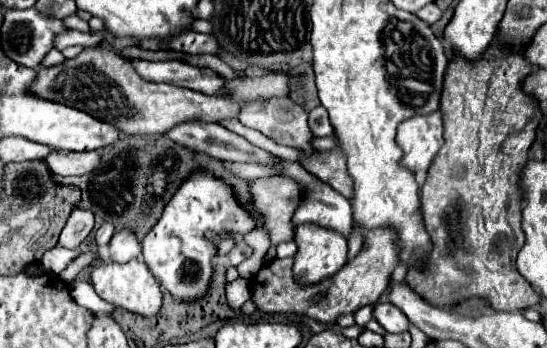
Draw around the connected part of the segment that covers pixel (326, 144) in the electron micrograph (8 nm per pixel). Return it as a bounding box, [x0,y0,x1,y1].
[310,135,338,151]

